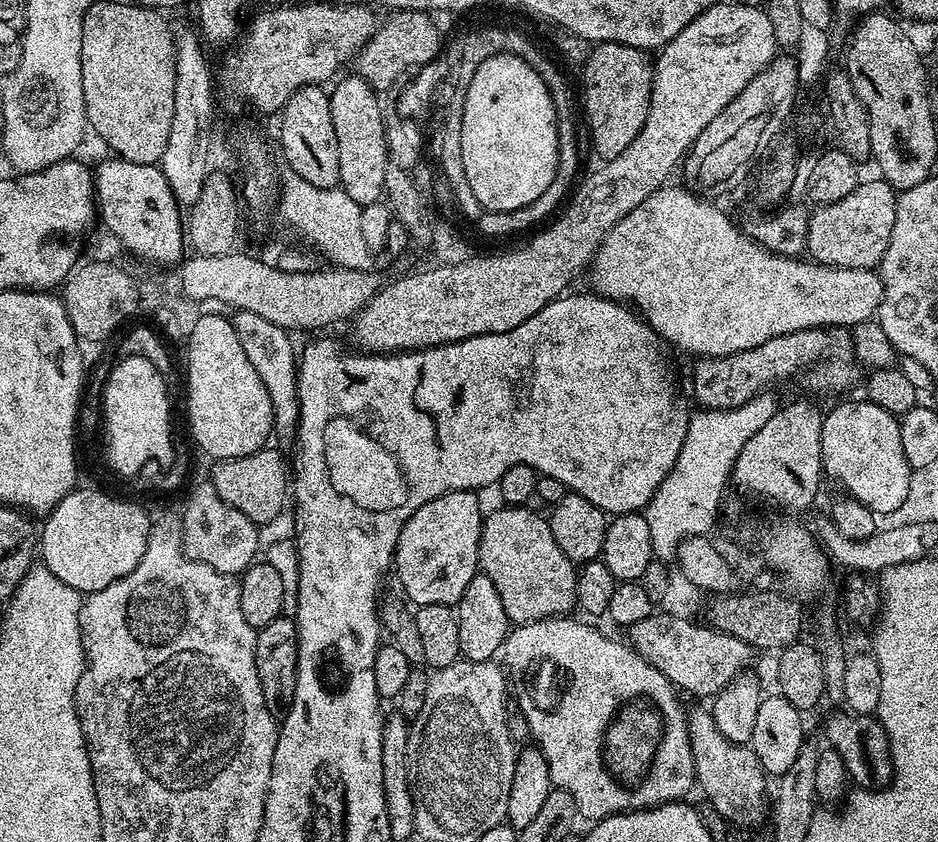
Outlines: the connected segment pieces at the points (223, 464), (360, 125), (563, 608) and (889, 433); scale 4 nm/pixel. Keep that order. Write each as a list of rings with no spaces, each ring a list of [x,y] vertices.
[[[265,446],[260,448],[254,454],[246,454],[242,458],[230,458],[229,460],[221,460],[219,463],[215,465],[216,469],[213,470],[212,476],[210,476],[210,483],[214,486],[214,490],[218,490],[218,498],[222,498],[222,502],[226,502],[230,506],[234,506],[234,510],[242,510],[242,514],[246,514],[246,518],[250,518],[254,523],[258,526],[265,526],[264,524],[268,524],[272,519],[275,518],[276,515],[279,514],[280,511],[284,508],[284,500],[286,504],[286,497],[290,492],[290,472],[286,467],[286,460],[283,460],[280,457],[281,449],[279,447],[272,448],[273,446]]]
[[[349,74],[345,80],[335,81],[336,89],[331,89],[328,101],[330,102],[330,118],[334,122],[334,134],[338,137],[338,174],[339,187],[344,189],[354,202],[361,206],[379,201],[384,196],[384,181],[388,167],[388,142],[385,136],[385,113],[380,113],[380,100],[377,89],[371,88],[363,78]]]
[[[500,506],[497,512],[489,516],[487,513],[480,526],[478,568],[494,582],[513,625],[551,620],[577,607],[577,565],[562,554],[562,546],[554,542],[551,523],[539,512],[531,512],[523,506]]]
[[[867,399],[848,400],[826,412],[822,422],[824,476],[837,480],[853,500],[871,512],[896,510],[906,499],[912,467],[902,452],[900,422]]]

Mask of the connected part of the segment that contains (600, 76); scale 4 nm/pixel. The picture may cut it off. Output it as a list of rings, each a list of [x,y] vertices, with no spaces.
[[[597,43],[583,65],[584,100],[582,106],[589,114],[584,118],[592,131],[592,148],[601,161],[613,160],[638,138],[646,122],[652,97],[654,60],[645,49],[625,44]]]

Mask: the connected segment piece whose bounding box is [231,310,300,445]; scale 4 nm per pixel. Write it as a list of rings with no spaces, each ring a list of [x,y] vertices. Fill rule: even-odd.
[[[238,310],[231,319],[238,334],[238,340],[249,359],[251,366],[262,379],[262,384],[270,396],[272,407],[272,427],[275,439],[280,439],[281,445],[291,445],[294,440],[294,425],[298,420],[300,403],[297,398],[298,352],[295,352],[289,331],[266,318],[259,317],[253,311]]]

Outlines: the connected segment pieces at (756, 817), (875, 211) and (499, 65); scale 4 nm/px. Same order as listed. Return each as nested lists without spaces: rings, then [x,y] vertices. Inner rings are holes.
[[[707,707],[691,709],[688,712],[688,733],[690,734],[690,750],[694,754],[694,770],[696,771],[696,784],[698,788],[708,795],[707,803],[718,814],[722,814],[727,820],[731,820],[737,826],[743,824],[756,824],[766,816],[766,800],[764,804],[764,791],[767,790],[769,781],[762,762],[758,762],[758,754],[747,744],[735,744],[714,726],[714,718]]]
[[[882,178],[875,179],[865,179],[846,198],[819,205],[809,215],[806,252],[815,263],[835,268],[875,269],[879,265],[890,245],[898,193]]]
[[[503,52],[486,58],[486,62],[474,70],[474,78],[470,78],[462,110],[462,170],[466,174],[467,191],[472,192],[471,199],[482,205],[485,212],[500,212],[518,210],[542,198],[546,186],[554,182],[558,166],[556,132],[556,107],[539,71],[527,64],[523,56]]]

